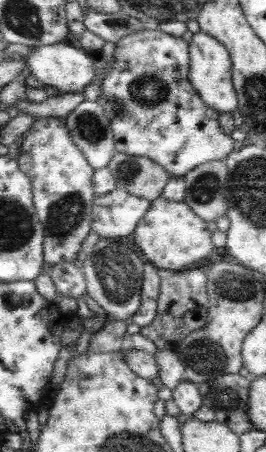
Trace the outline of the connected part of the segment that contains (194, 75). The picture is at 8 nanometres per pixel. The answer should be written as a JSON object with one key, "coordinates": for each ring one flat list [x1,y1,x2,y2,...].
{"coordinates":[[200,31,189,42,189,53,189,80,204,104,218,113,233,113,238,106,237,94,231,77,232,61,224,44]]}

